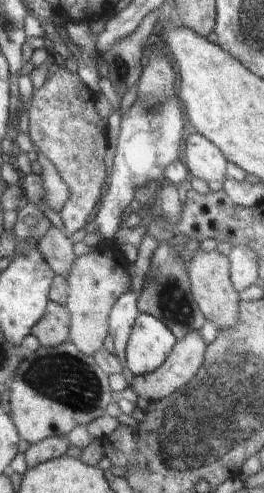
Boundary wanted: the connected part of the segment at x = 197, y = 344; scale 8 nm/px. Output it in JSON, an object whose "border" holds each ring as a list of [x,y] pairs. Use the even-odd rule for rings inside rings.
{"border":[[[200,333],[186,334],[182,339],[178,340],[173,352],[166,358],[166,362],[159,369],[143,376],[129,376],[129,387],[133,389],[138,398],[144,398],[149,403],[169,397],[170,394],[175,393],[183,385],[187,385],[195,378],[205,360],[206,348],[207,346],[204,344]]]}

